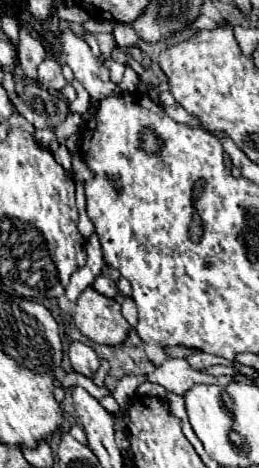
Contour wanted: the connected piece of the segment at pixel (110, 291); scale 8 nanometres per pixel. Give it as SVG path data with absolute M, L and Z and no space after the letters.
M101 274L101 276L95 278L93 288L95 288L99 294L107 296L107 298L115 298L115 296L117 296L117 286L115 286L115 282L113 282L109 276L105 276L105 274Z

